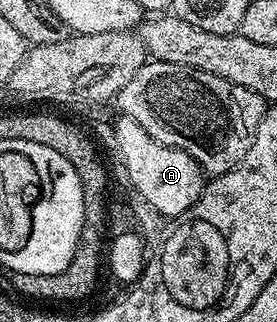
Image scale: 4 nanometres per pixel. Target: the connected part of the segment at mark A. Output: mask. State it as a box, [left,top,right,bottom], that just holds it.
[112,114,207,217]

